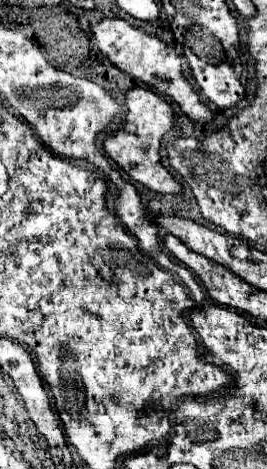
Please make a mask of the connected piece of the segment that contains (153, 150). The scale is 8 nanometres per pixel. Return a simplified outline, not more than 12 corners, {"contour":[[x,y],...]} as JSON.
{"contour":[[148,88],[126,94],[124,130],[106,154],[160,194],[182,186],[160,162],[174,108]]}

